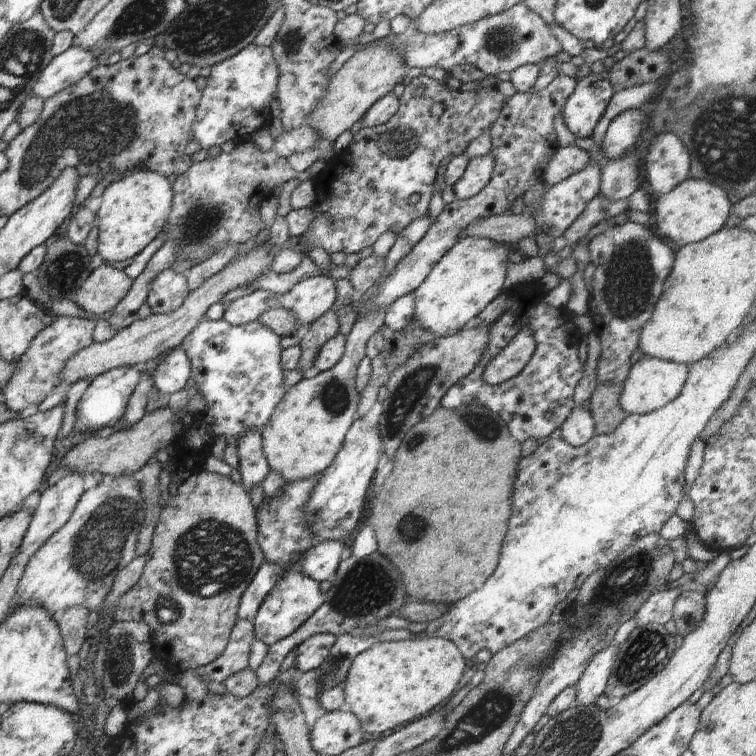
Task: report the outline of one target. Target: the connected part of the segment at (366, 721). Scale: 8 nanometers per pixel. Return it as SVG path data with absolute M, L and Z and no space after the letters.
M418 635L407 640L376 642L356 656L347 677L340 685L345 694L346 709L358 718L363 732L382 734L426 716L436 706L446 702L454 694L464 668L469 664L456 644L442 637Z

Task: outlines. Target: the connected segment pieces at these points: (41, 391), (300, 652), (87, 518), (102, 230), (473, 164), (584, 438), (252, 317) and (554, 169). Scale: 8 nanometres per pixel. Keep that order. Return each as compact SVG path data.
M55 317L52 324L43 328L32 338L28 350L20 356L16 363L16 370L8 384L2 388L5 405L14 412L20 412L27 406L39 405L54 388L62 382L60 372L64 370L64 364L70 356L78 354L89 344L94 343L92 336L95 321L77 317Z
M318 633L299 644L296 647L296 668L300 674L319 668L336 644L336 638L338 635Z
M132 474L116 476L110 484L100 482L95 487L84 491L74 512L70 515L70 520L67 520L58 532L54 532L26 564L26 570L18 582L17 600L12 607L42 606L44 610L54 614L54 612L82 606L91 613L94 621L97 613L102 610L102 604L112 588L116 573L137 557L137 536L143 522L144 498L140 492L140 484Z
M138 171L110 183L101 197L102 204L96 212L99 230L97 253L106 262L122 262L142 252L167 226L172 210L173 188L167 176Z
M492 151L486 156L478 156L470 159L470 164L462 178L453 185L456 199L469 199L476 196L490 182L494 172L494 156Z
M575 406L570 416L560 427L561 438L568 444L579 447L586 444L594 435L596 435L596 424L592 413L579 406Z
M256 290L252 294L237 298L225 308L223 319L232 326L242 326L258 320L266 310L278 307L278 295L266 290Z
M574 145L558 147L552 160L545 165L542 182L550 185L561 184L590 164L590 155Z

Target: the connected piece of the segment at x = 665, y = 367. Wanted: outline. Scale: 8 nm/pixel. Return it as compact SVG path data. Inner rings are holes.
M645 356L642 360L631 365L628 376L622 384L619 400L622 410L629 415L642 415L670 404L672 400L678 398L686 378L688 378L688 369L685 364Z

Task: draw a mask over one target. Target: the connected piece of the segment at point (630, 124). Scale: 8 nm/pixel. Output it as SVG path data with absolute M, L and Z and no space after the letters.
M628 109L608 125L602 140L601 154L608 160L620 160L633 148L641 134L645 114L640 109Z

